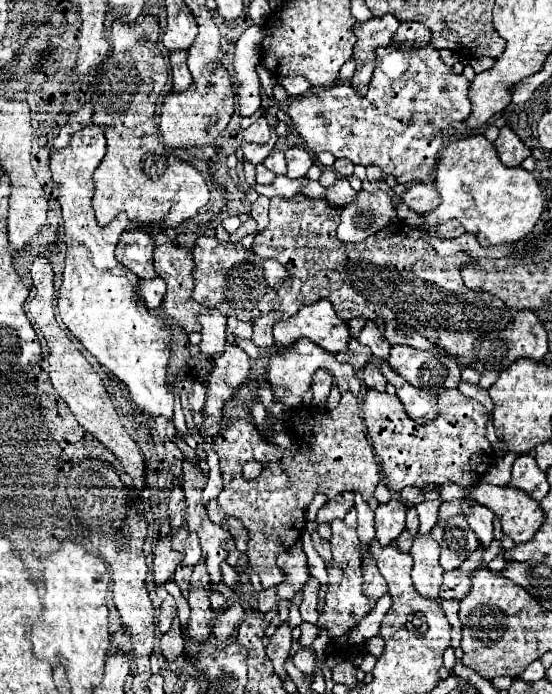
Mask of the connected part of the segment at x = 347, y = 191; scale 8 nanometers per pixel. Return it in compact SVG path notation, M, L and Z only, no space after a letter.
M338 177L338 179L334 181L334 185L330 185L328 191L326 191L328 203L330 203L330 205L338 205L338 207L344 207L344 205L352 203L356 195L358 195L358 193L350 187L348 179L344 179L344 177Z

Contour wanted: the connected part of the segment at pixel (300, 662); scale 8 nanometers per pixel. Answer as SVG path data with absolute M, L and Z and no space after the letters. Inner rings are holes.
M300 649L294 657L294 665L302 671L302 673L314 673L314 665L316 665L316 657L310 649Z

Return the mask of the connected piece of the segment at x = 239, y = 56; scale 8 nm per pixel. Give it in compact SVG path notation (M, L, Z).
M250 25L236 41L234 73L238 81L238 109L240 115L252 115L260 107L262 85L256 71L260 63L260 41L264 39L264 27Z

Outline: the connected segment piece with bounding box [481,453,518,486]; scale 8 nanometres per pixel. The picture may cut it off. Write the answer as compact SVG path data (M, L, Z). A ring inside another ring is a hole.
M508 453L506 457L498 459L494 465L491 465L486 473L482 475L482 482L497 486L505 486L510 482L510 467L514 463L518 455L516 453Z

